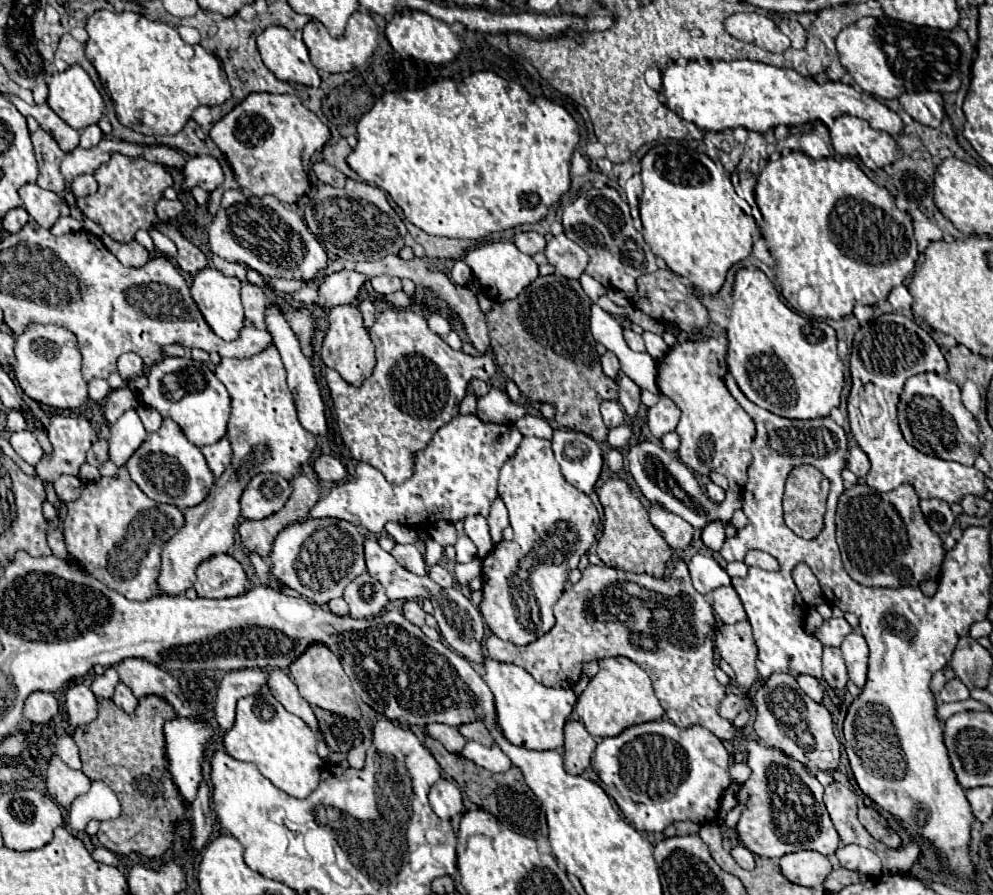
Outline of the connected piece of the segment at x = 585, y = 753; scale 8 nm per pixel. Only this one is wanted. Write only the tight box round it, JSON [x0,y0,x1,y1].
[563,720,597,774]

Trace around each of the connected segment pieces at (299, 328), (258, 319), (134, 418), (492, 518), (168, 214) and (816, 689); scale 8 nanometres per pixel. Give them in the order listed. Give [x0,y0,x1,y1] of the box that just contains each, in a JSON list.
[[287,306,315,356],[241,282,267,330],[109,410,147,466],[489,498,509,546],[157,198,183,220],[797,674,825,702]]

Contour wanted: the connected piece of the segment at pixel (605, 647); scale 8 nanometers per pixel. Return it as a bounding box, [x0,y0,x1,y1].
[485,558,735,740]

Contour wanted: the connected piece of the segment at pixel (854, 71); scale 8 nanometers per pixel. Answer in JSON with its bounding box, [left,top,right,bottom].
[835,18,975,98]

